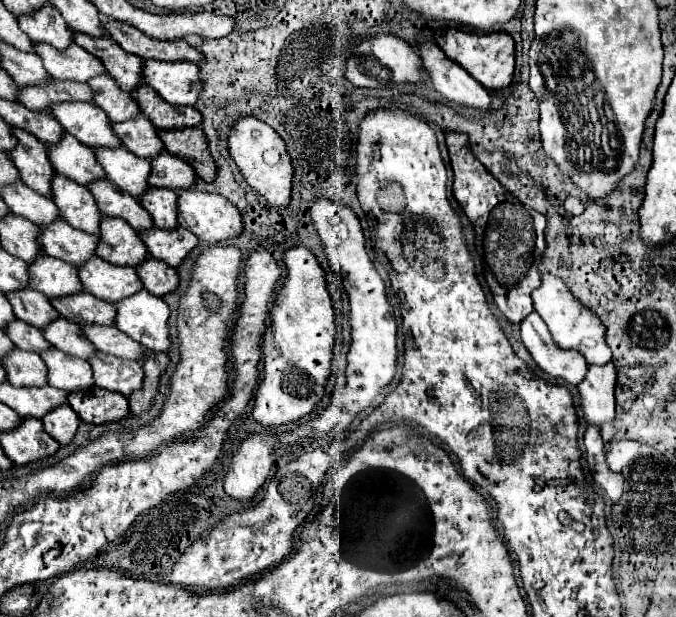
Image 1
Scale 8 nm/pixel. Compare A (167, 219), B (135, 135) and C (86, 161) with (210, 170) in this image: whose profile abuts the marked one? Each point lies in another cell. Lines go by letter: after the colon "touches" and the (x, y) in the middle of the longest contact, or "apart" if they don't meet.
A: apart
B: touches (160, 139)
C: apart

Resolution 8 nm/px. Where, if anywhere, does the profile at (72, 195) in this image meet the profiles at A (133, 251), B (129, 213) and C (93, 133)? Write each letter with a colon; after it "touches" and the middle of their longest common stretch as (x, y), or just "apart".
A: touches (100, 226)
B: touches (95, 201)
C: apart

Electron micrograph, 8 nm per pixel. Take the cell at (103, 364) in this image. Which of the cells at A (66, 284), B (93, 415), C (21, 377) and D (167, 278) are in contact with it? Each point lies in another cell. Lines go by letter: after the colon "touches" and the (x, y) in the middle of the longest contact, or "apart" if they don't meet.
A: apart
B: touches (112, 391)
C: apart
D: apart

